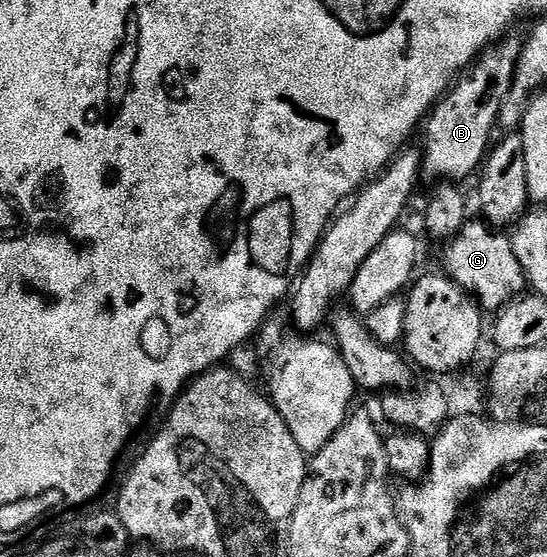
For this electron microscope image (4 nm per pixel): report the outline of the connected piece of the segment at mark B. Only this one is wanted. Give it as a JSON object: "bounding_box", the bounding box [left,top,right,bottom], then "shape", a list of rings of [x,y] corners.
{"bounding_box":[422,37,523,183],"shape":[[[503,37],[489,45],[438,99],[424,122],[426,150],[422,154],[422,171],[433,180],[461,183],[461,178],[473,179],[479,173],[492,142],[490,132],[498,123],[501,105],[514,86],[514,69],[522,55],[523,39]]]}

